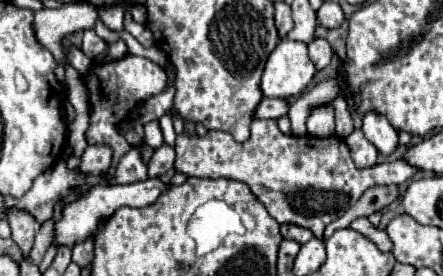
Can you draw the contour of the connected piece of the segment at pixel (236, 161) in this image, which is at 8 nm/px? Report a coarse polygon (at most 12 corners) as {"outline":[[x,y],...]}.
{"outline":[[255,120],[243,144],[177,136],[175,168],[247,184],[315,238],[405,160],[357,168],[337,136]]}

